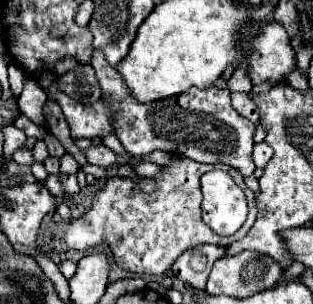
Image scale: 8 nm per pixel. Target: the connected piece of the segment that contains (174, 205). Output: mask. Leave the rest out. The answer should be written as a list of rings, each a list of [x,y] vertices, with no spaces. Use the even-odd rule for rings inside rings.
[[[173,156],[173,162],[163,166],[161,174],[153,176],[153,180],[157,182],[157,188],[153,192],[143,192],[139,188],[139,178],[113,176],[95,194],[91,210],[79,218],[69,220],[69,226],[63,234],[63,242],[77,252],[87,252],[97,246],[105,246],[109,248],[119,268],[135,274],[161,276],[169,272],[169,270],[161,270],[161,260],[169,268],[177,260],[177,256],[187,248],[195,248],[201,244],[227,246],[235,240],[241,240],[257,218],[257,204],[255,204],[255,194],[245,186],[243,176],[235,168],[225,168],[225,172],[229,172],[229,176],[245,190],[249,202],[249,216],[245,224],[233,236],[219,236],[201,220],[199,178],[215,168],[217,164],[199,164],[193,160],[185,160],[183,156]],[[161,204],[169,204],[165,212],[161,212]]]

